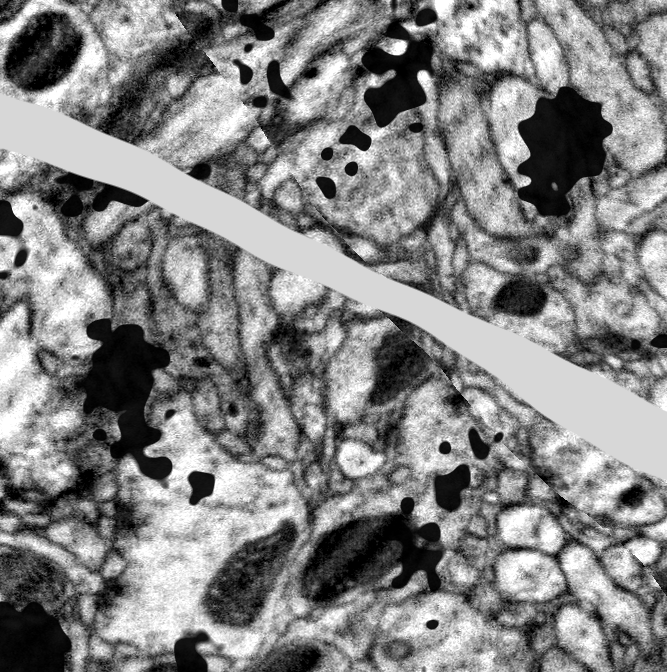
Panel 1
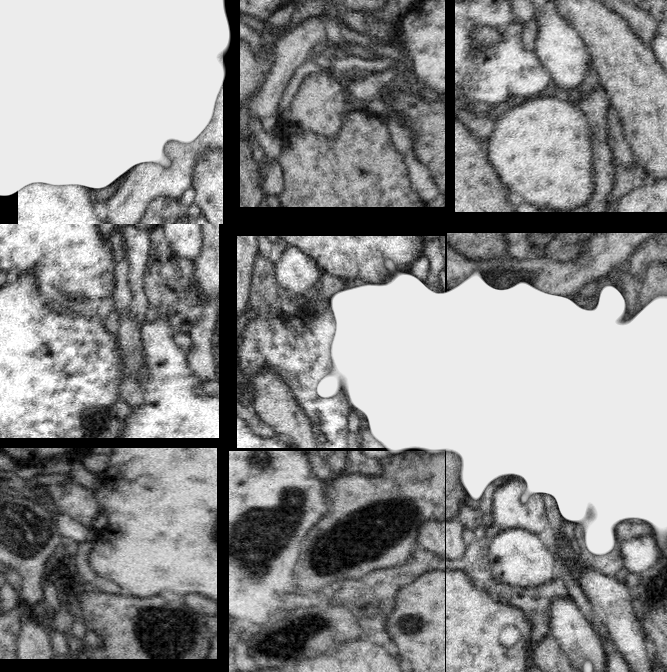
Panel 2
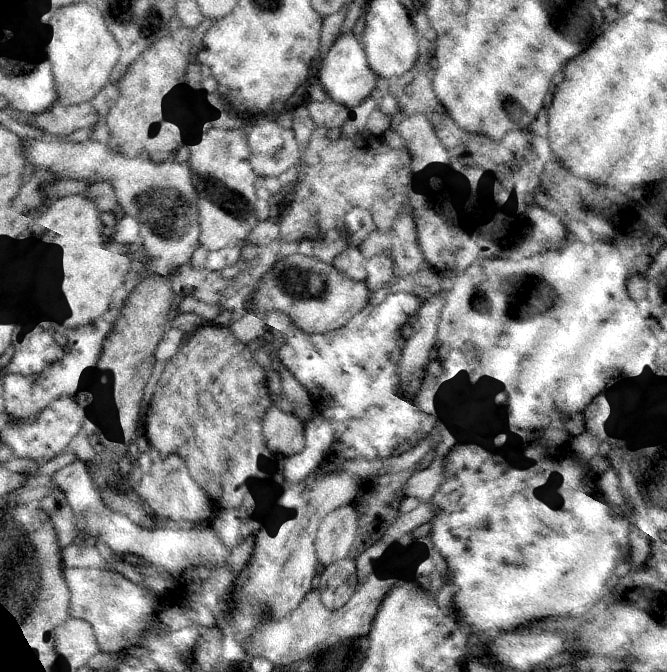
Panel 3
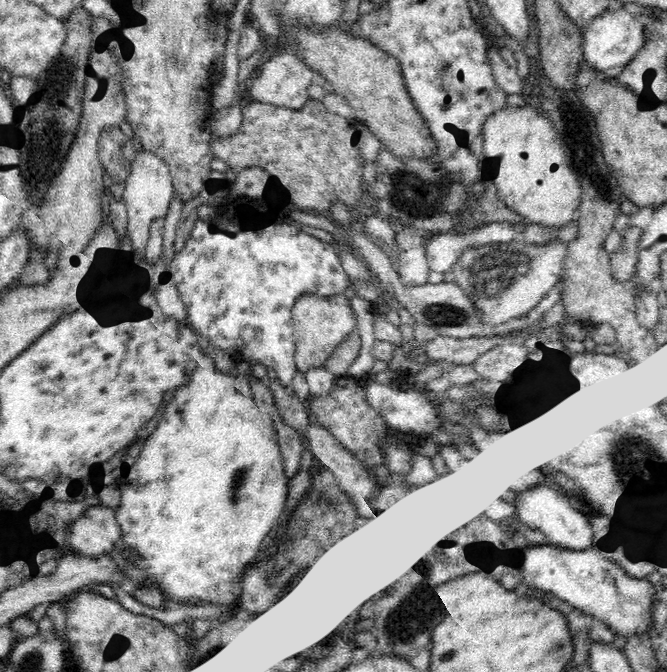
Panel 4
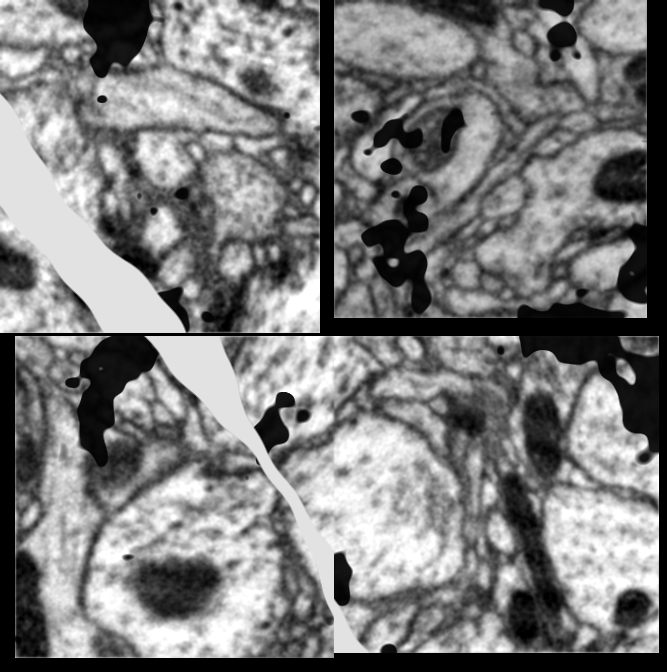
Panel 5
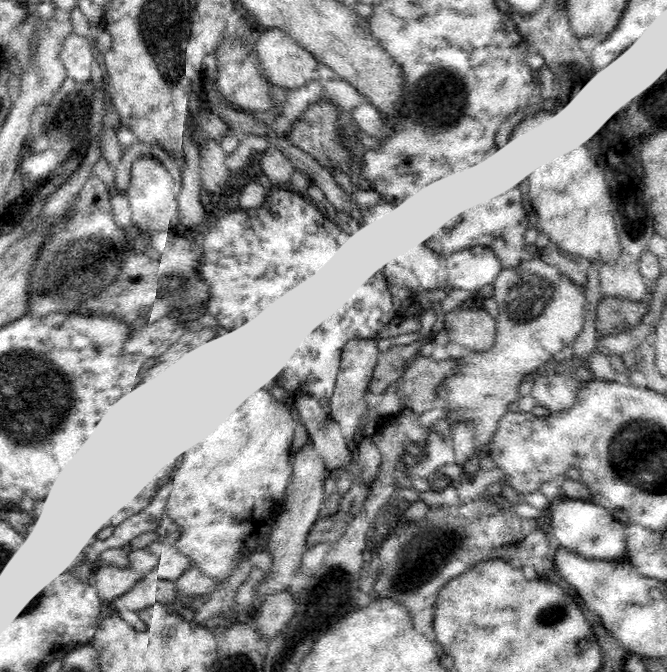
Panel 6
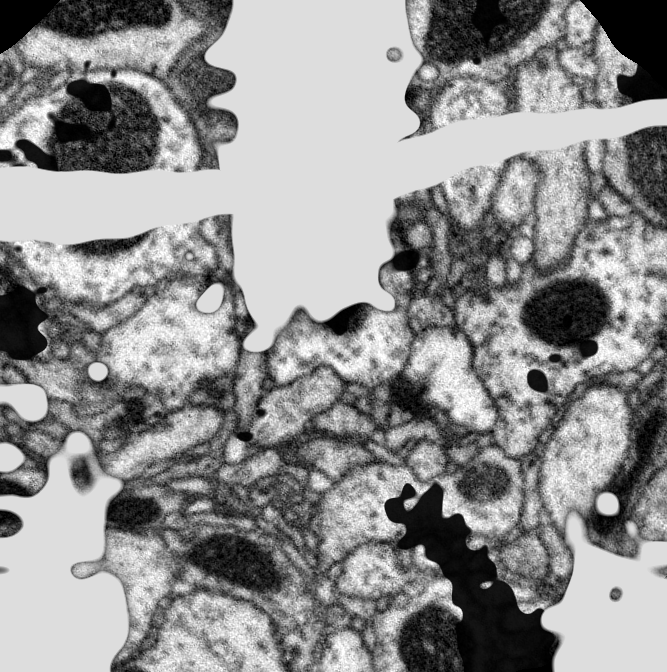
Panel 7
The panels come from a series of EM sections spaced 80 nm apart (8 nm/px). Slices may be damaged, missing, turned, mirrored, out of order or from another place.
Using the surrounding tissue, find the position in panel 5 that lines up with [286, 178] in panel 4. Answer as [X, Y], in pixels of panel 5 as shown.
[260, 236]

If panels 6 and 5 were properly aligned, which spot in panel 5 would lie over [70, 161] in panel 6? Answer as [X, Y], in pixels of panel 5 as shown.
[35, 409]

